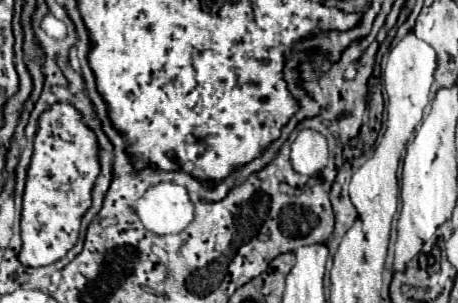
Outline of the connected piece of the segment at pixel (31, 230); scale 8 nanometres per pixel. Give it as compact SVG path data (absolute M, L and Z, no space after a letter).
M53 104L47 112L41 114L39 130L35 136L35 150L33 160L27 170L27 184L25 184L25 196L23 196L23 214L21 214L21 238L23 248L19 254L21 264L25 266L45 266L61 260L79 238L81 218L91 206L91 190L95 184L95 178L101 172L99 164L99 144L95 132L83 122L81 112L71 104Z

